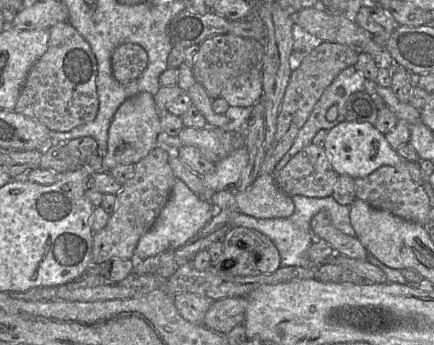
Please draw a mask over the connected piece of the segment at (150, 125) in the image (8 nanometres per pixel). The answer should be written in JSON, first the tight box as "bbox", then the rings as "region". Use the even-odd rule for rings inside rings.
{"bbox":[102,92,160,172],"region":[[[141,92],[125,100],[115,112],[108,129],[107,150],[102,159],[103,170],[109,172],[119,164],[135,164],[147,156],[158,145],[160,112],[154,97]]]}

